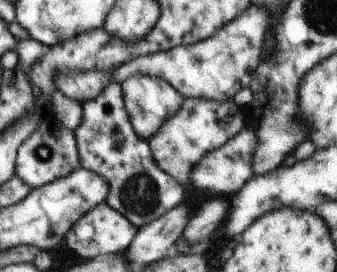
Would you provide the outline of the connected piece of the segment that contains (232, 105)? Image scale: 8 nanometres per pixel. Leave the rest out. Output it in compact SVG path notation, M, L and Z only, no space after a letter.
M186 96L182 107L148 141L152 157L158 167L181 183L188 196L193 190L191 170L209 151L222 147L229 139L236 137L245 126L245 108L232 98L215 102L210 99Z

